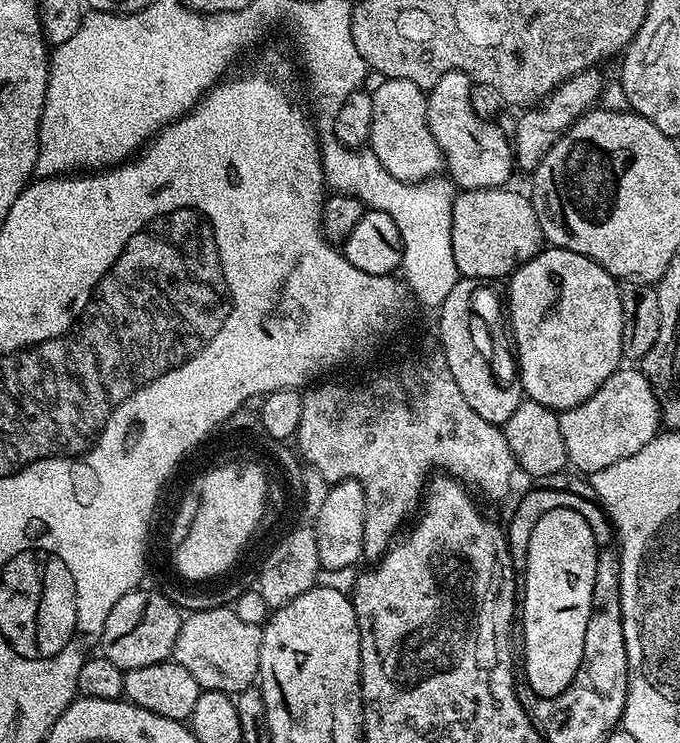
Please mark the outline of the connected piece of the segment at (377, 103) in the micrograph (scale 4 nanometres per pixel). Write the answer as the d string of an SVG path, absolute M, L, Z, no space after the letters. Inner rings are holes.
M384 78L379 82L381 84L377 88L371 89L373 118L368 139L371 152L386 171L407 184L439 177L444 168L444 156L438 142L434 142L434 134L430 134L425 89L405 80Z

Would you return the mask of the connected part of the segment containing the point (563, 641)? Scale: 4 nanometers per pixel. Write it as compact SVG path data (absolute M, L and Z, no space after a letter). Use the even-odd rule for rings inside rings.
M554 509L534 525L522 575L523 679L536 696L557 696L570 686L582 662L586 622L592 613L598 547L582 514Z

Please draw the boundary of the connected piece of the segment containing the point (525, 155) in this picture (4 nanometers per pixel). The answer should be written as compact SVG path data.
M589 70L570 78L566 82L559 84L550 95L545 96L539 106L529 107L520 116L520 121L516 124L516 136L514 132L514 164L517 169L528 168L535 170L540 164L540 160L550 150L553 142L569 128L579 116L585 116L586 113L601 99L601 92L605 88L606 80L599 76L599 71Z

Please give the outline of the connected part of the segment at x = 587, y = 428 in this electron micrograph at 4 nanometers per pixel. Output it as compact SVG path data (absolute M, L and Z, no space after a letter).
M636 366L617 368L586 402L559 413L562 442L566 442L569 465L591 474L630 458L658 435L662 428L660 402L643 371Z

